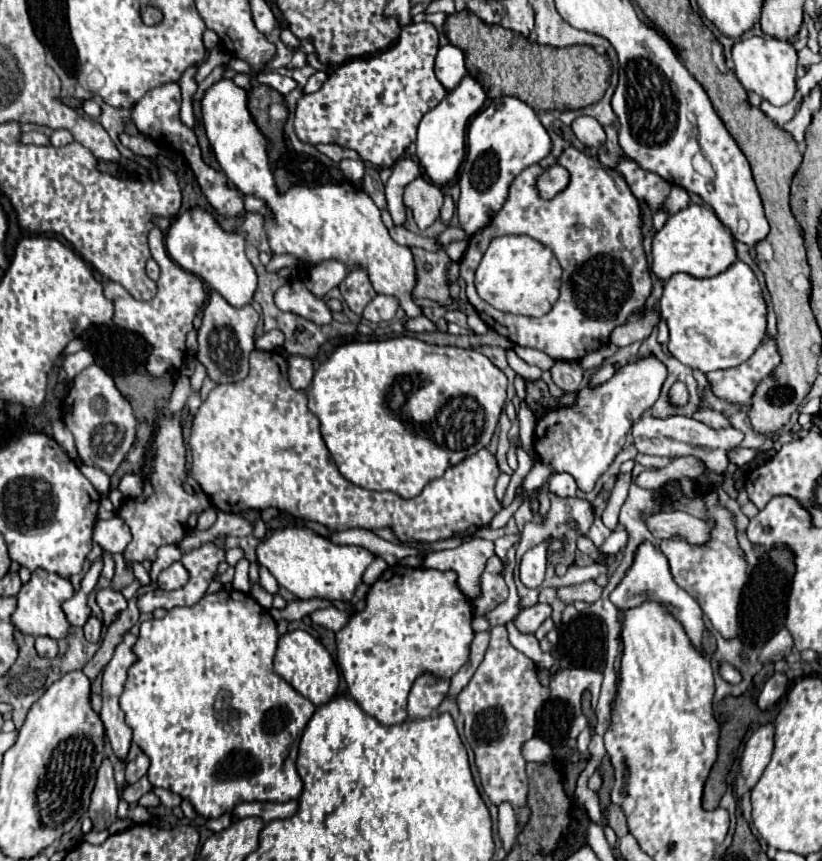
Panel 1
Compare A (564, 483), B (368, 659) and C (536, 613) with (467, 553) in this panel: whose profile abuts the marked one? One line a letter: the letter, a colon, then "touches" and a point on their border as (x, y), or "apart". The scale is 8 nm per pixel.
A: apart
B: touches (455, 581)
C: apart

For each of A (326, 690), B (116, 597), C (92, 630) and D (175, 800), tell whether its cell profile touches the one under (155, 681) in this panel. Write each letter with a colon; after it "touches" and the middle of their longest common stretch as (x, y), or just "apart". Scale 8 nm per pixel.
A: touches (286, 680)
B: apart
C: apart
D: touches (169, 790)

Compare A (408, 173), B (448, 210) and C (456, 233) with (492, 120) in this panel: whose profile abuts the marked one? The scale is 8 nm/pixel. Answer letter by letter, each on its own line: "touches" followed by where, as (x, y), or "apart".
A: apart
B: touches (456, 204)
C: touches (463, 229)

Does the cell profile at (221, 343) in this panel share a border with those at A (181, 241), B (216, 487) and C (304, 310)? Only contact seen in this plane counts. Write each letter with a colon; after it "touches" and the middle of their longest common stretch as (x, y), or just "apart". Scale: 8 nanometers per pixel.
A: touches (226, 300)
B: touches (242, 378)
C: apart

